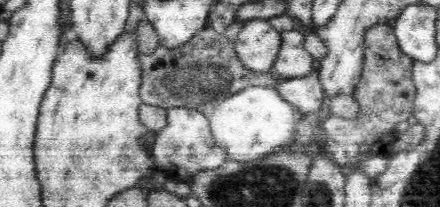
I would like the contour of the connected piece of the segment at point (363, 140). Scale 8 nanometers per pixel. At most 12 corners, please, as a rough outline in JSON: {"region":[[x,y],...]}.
{"region":[[391,23],[365,32],[356,118],[330,114],[321,150],[345,172],[387,156],[412,115],[414,59]]}

